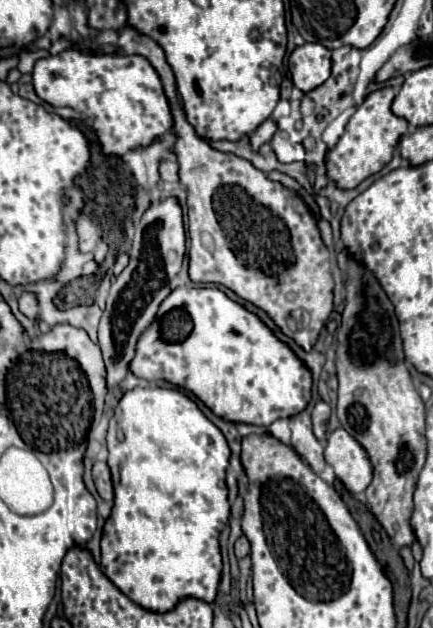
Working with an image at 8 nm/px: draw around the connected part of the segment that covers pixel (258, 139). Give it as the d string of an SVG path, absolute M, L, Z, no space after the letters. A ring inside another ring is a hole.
M267 119L265 123L261 123L261 125L259 125L259 129L251 135L251 145L253 145L253 151L257 151L263 143L271 141L271 137L273 137L275 129L277 129L277 123L275 123L273 119Z

